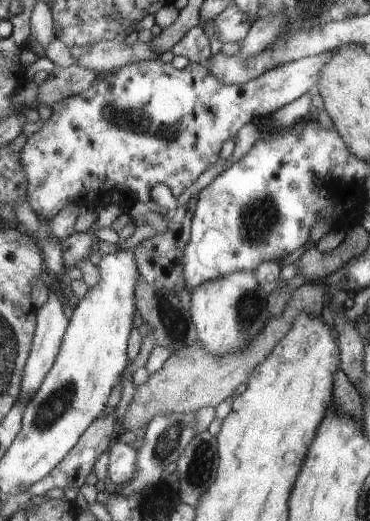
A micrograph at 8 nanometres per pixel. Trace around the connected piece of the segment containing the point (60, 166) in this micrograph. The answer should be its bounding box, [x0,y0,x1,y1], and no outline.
[21,44,345,220]

